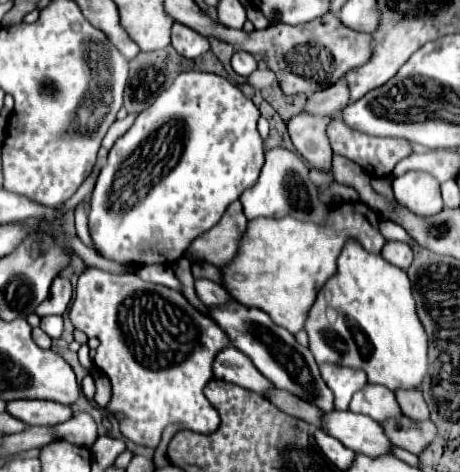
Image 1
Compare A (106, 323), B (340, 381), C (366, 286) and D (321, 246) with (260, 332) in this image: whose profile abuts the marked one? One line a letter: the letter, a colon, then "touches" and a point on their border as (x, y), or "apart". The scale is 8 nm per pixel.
A: touches (220, 327)
B: touches (327, 386)
C: touches (312, 355)
D: touches (263, 312)

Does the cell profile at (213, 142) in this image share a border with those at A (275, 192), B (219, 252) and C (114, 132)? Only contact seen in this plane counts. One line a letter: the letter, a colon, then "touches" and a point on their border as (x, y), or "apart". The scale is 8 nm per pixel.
A: touches (257, 179)
B: touches (211, 227)
C: touches (115, 141)

